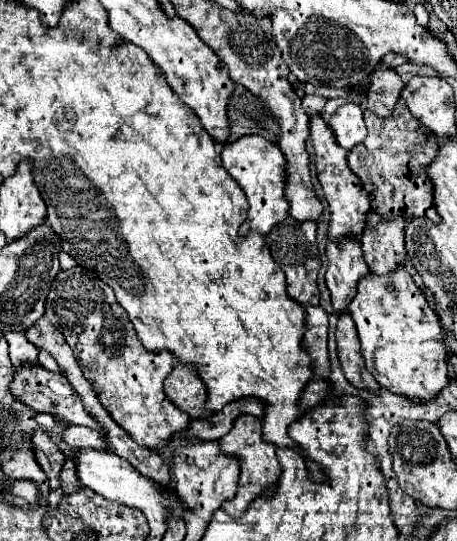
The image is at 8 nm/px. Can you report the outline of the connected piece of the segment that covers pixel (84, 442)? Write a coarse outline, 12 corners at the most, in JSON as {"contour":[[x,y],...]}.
{"contour":[[70,425],[62,433],[72,449],[108,449],[94,429]]}

